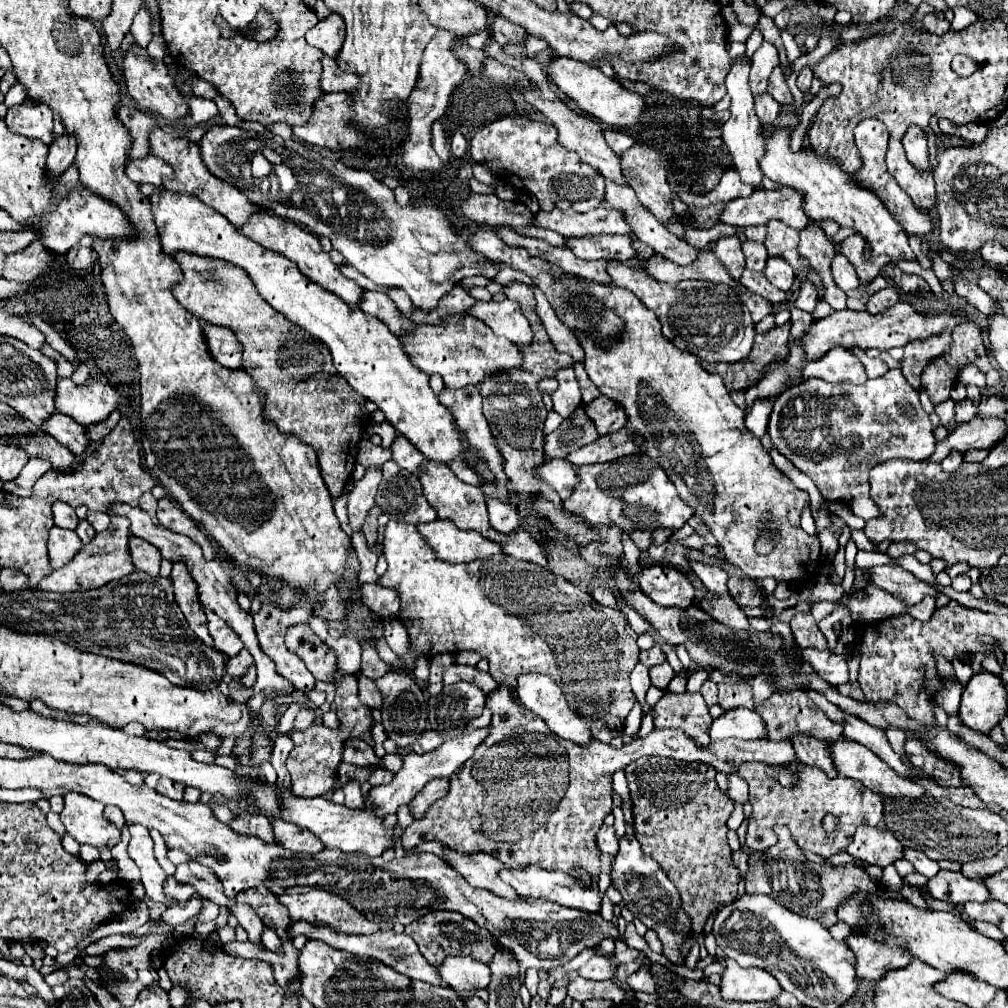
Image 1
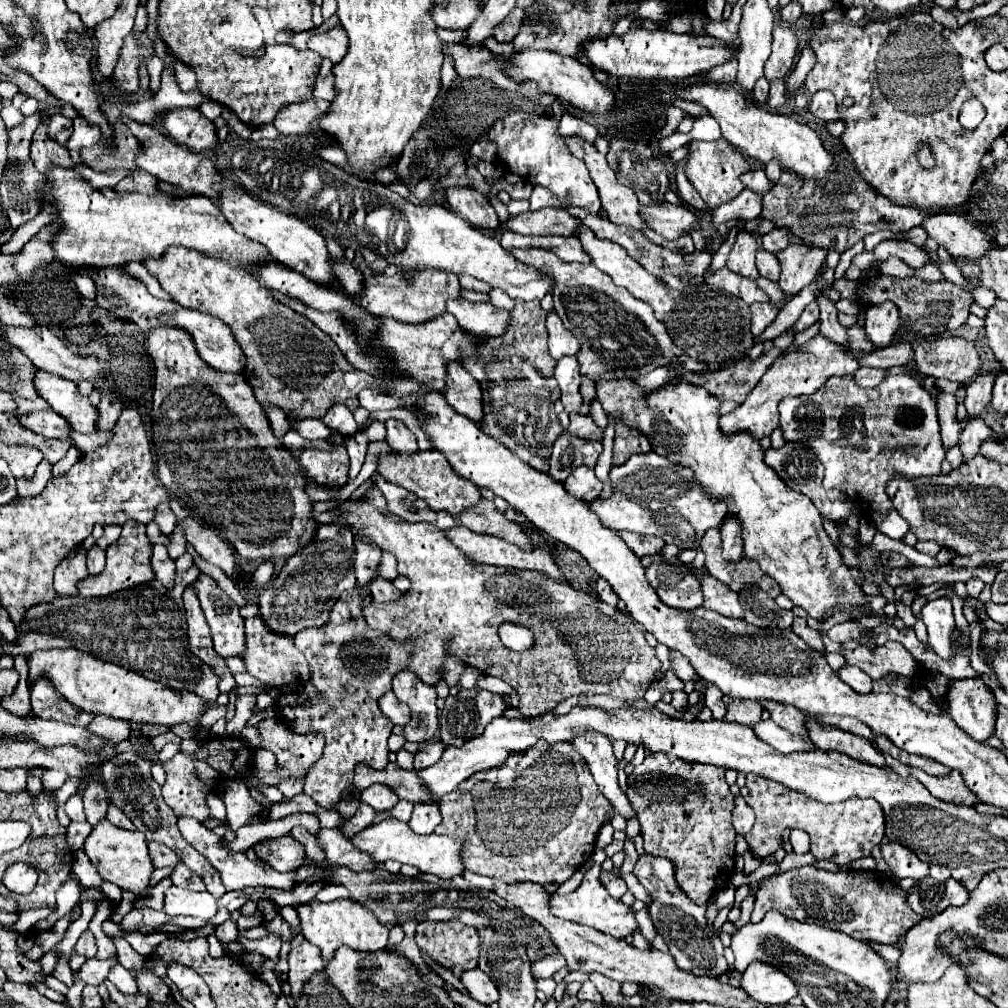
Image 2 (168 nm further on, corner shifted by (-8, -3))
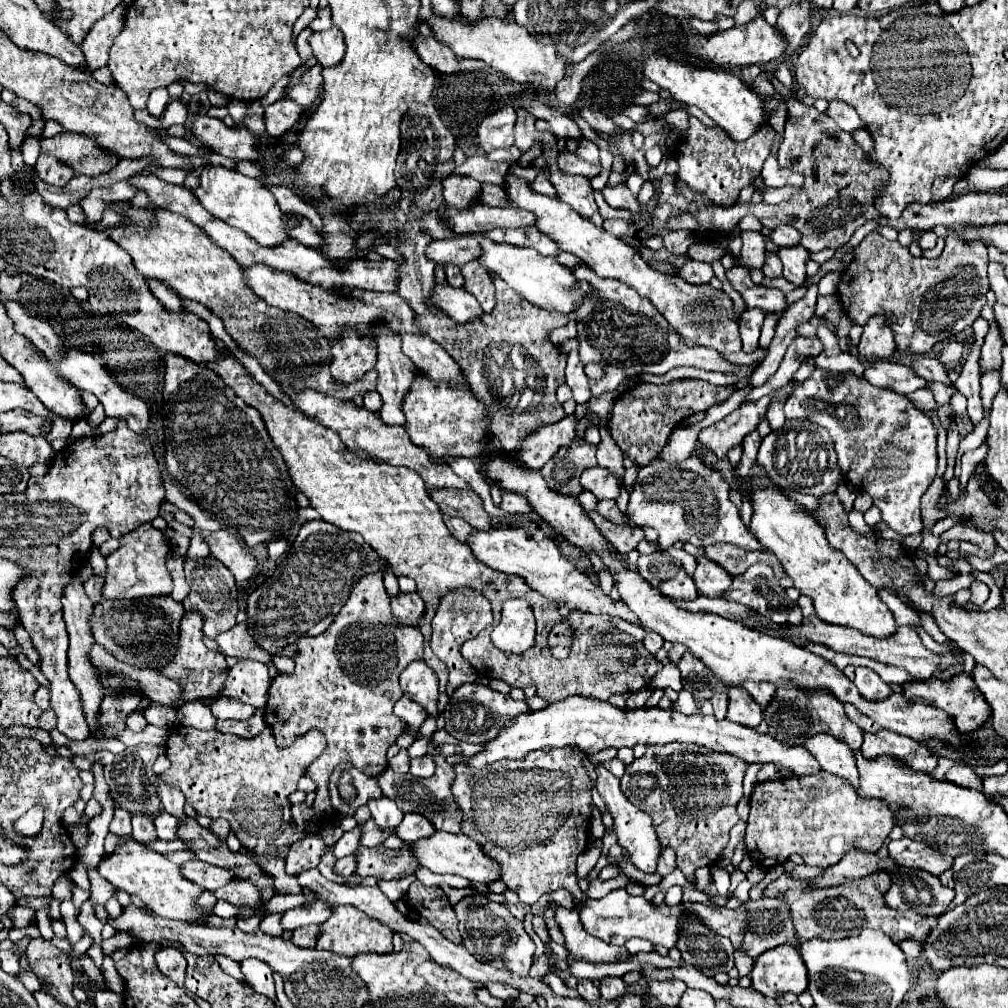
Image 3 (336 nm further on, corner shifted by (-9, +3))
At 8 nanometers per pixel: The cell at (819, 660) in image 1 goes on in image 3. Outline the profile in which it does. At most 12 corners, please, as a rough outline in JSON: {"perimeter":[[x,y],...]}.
{"perimeter":[[856,667],[854,685],[866,699],[884,699],[892,687],[868,667]]}

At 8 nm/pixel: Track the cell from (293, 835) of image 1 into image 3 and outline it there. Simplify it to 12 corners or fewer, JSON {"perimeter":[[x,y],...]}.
{"perimeter":[[406,845],[358,847],[356,873],[380,879],[410,875],[418,863]]}

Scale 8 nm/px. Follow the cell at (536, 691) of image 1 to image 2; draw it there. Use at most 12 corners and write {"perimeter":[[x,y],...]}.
{"perimeter":[[587,731],[573,739],[599,791],[623,819],[635,811],[617,781],[611,741]]}

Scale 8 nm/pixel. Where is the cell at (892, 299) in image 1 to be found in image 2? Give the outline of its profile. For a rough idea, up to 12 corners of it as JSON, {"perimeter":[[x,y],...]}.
{"perimeter":[[891,301],[865,311],[865,337],[889,347],[901,329]]}

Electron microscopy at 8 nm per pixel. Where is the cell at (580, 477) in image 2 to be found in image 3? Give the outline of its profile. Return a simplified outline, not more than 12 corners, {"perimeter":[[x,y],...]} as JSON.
{"perimeter":[[590,467],[580,483],[598,499],[616,499],[618,479],[604,467]]}

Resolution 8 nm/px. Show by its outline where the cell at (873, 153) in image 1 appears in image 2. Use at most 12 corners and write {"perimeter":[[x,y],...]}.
{"perimeter":[[939,213],[923,223],[949,255],[979,259],[999,249],[969,219]]}

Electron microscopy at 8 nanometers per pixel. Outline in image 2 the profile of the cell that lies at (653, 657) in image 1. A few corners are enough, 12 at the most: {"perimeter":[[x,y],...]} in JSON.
{"perimeter":[[677,651],[669,653],[675,675],[685,681],[699,681],[691,663]]}

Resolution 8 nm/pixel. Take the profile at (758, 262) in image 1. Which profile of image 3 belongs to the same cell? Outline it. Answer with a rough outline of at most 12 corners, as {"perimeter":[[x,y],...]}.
{"perimeter":[[766,253],[762,271],[766,277],[782,275],[780,257]]}

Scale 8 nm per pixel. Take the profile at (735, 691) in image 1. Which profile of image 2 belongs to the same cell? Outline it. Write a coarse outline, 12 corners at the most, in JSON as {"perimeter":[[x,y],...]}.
{"perimeter":[[725,697],[725,721],[749,725],[761,721],[757,701]]}

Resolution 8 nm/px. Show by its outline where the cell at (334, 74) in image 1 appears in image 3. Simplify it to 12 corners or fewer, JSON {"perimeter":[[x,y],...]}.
{"perimeter":[[322,65],[292,81],[288,99],[310,105],[322,95]]}

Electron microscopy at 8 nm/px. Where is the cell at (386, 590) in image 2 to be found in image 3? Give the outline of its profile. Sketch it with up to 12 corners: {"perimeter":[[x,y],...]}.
{"perimeter":[[416,591],[392,597],[392,613],[416,625],[424,601]]}

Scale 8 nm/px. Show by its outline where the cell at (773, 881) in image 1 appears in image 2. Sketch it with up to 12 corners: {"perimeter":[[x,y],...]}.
{"perimeter":[[801,867],[761,881],[767,911],[899,945],[923,919],[879,871]]}

